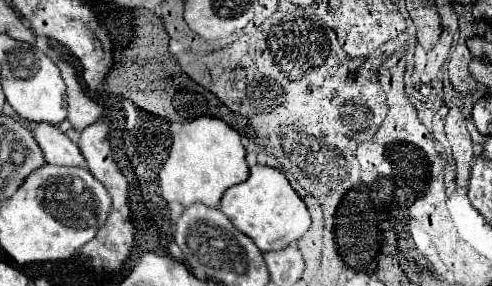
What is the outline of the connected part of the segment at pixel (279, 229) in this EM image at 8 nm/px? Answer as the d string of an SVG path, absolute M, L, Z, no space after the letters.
M253 165L251 175L245 183L229 187L221 197L219 209L241 233L251 237L263 253L295 243L311 225L309 211L289 181L277 169L265 165Z

